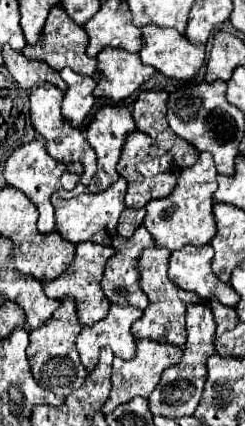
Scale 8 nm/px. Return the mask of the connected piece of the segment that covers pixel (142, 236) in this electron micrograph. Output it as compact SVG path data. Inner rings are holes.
M141 225L131 235L131 239L123 239L115 235L111 239L111 247L117 251L105 265L105 273L101 279L101 289L111 303L131 303L135 307L147 307L147 295L139 289L139 271L137 257L139 251L151 247L153 239L147 235L147 229Z

